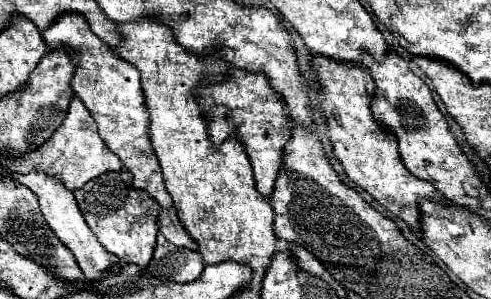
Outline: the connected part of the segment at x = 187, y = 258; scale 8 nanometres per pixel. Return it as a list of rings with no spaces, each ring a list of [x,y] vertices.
[[[157,234],[157,246],[153,252],[153,260],[147,266],[147,272],[159,280],[171,282],[193,282],[201,276],[205,264],[197,250],[185,250],[173,246],[165,240],[165,236]]]

